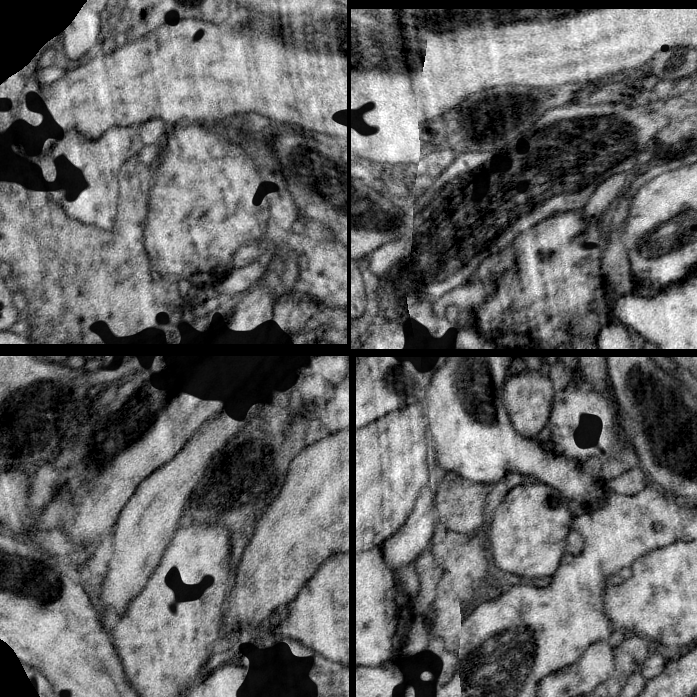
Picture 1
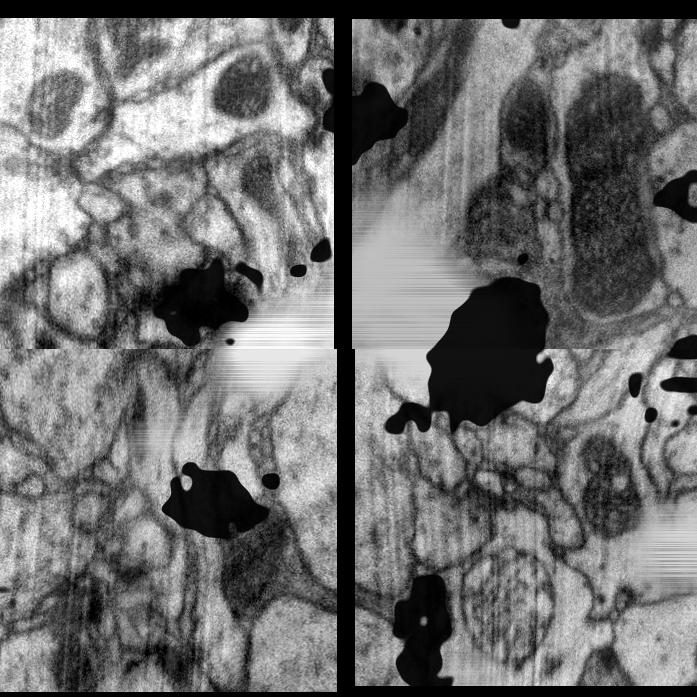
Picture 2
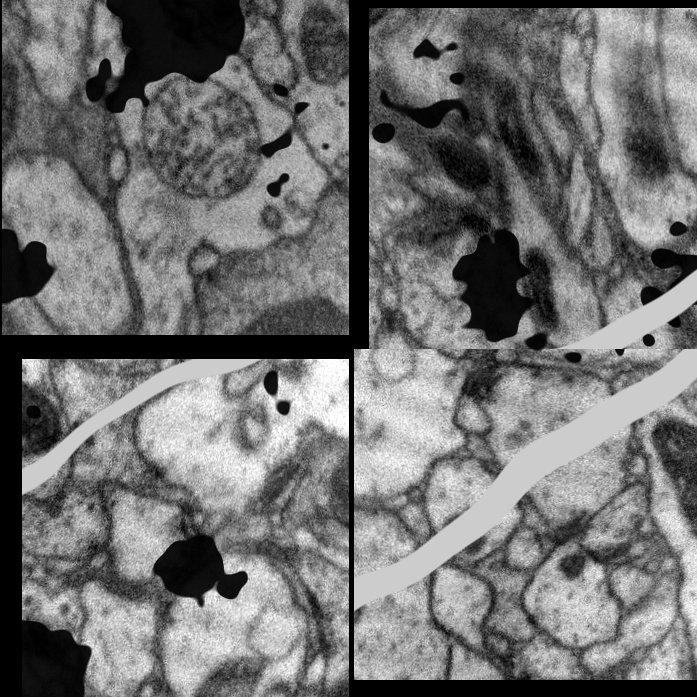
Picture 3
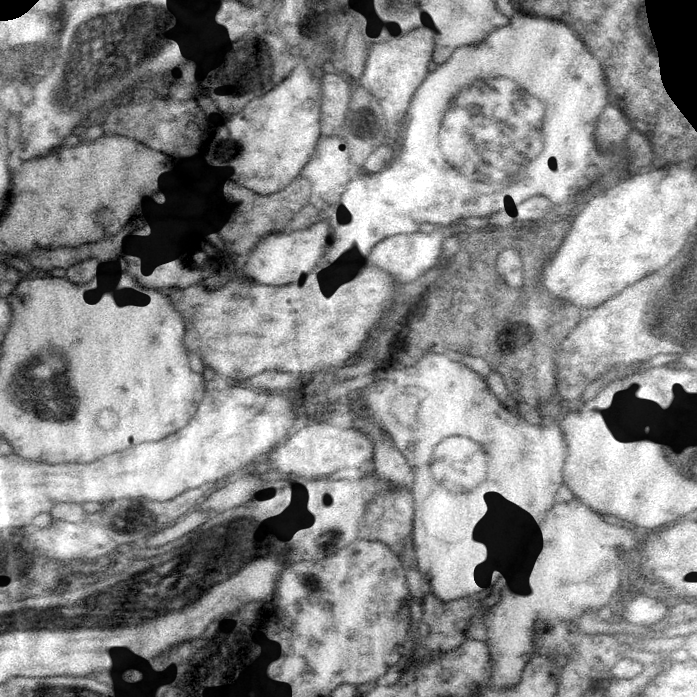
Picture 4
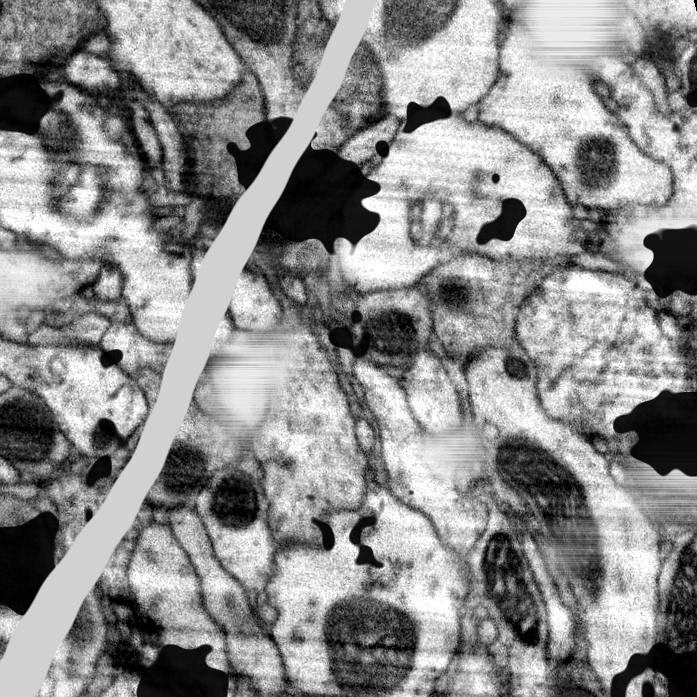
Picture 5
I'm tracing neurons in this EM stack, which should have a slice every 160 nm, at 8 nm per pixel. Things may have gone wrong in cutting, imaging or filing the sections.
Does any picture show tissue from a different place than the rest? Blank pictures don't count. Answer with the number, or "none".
none

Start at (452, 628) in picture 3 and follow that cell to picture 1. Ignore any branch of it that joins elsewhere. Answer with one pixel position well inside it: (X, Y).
(471, 433)

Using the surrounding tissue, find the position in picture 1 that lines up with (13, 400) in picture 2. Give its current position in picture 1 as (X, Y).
(167, 174)

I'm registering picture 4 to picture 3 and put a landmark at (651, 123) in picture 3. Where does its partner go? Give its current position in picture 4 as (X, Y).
(169, 442)

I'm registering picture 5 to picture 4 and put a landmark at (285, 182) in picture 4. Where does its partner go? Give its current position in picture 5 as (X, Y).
(136, 392)

